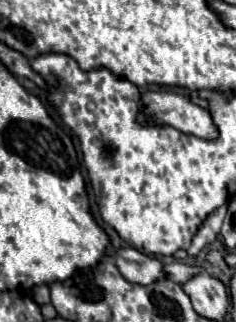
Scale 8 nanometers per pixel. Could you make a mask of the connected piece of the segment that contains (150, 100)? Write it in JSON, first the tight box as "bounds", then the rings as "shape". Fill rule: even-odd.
{"bounds":[141,91,217,139],"shape":[[[147,91],[141,95],[141,103],[147,107],[147,115],[157,123],[171,125],[201,139],[217,139],[213,115],[183,95],[169,91]]]}

